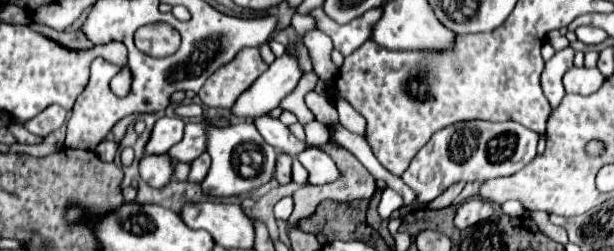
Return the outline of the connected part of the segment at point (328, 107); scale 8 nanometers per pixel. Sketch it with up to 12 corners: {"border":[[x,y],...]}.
{"border":[[315,91],[305,95],[305,103],[323,125],[339,123],[335,105]]}

